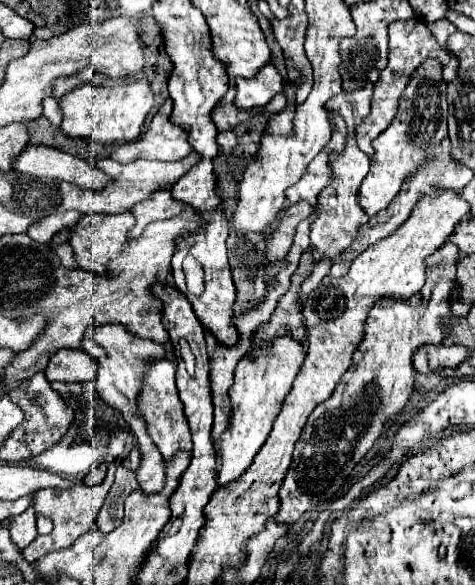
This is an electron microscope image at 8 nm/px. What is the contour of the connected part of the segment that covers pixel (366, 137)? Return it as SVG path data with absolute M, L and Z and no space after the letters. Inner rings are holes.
M407 19L407 21L395 21L393 27L389 27L389 63L387 67L381 71L381 79L377 79L377 83L373 85L373 99L371 99L371 113L367 115L367 119L357 127L357 143L359 149L365 151L369 157L373 157L373 147L371 141L383 133L389 123L393 121L397 109L399 109L399 97L401 91L407 87L409 83L409 75L413 75L413 71L425 61L425 59L439 59L441 63L449 61L449 53L443 51L437 45L437 39L431 35L431 31L427 29L427 25L423 21L417 19Z

